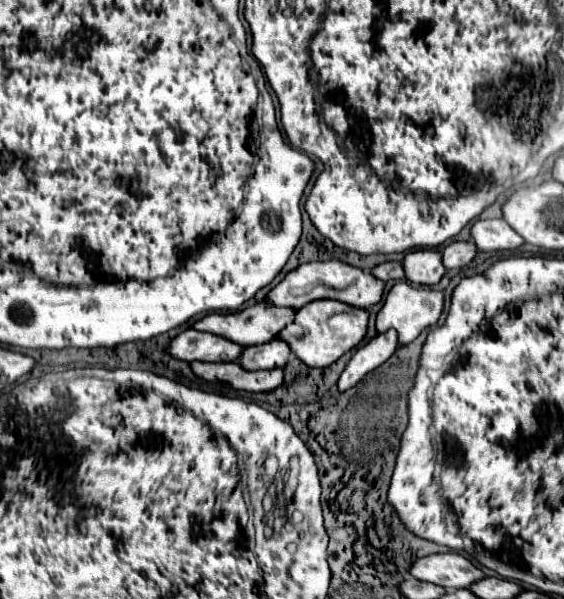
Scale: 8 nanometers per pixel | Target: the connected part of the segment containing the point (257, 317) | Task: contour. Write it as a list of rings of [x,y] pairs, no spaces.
[[[260,301],[252,307],[246,307],[244,311],[238,311],[238,313],[226,313],[224,317],[216,317],[216,313],[210,313],[206,317],[202,317],[200,321],[194,323],[194,329],[198,331],[206,331],[206,333],[214,333],[214,335],[220,335],[228,341],[234,341],[234,343],[240,343],[244,347],[250,347],[250,345],[262,345],[262,343],[268,343],[272,339],[278,337],[278,333],[288,325],[292,323],[296,315],[296,309],[292,307],[276,307],[272,303],[266,303],[266,301]]]

